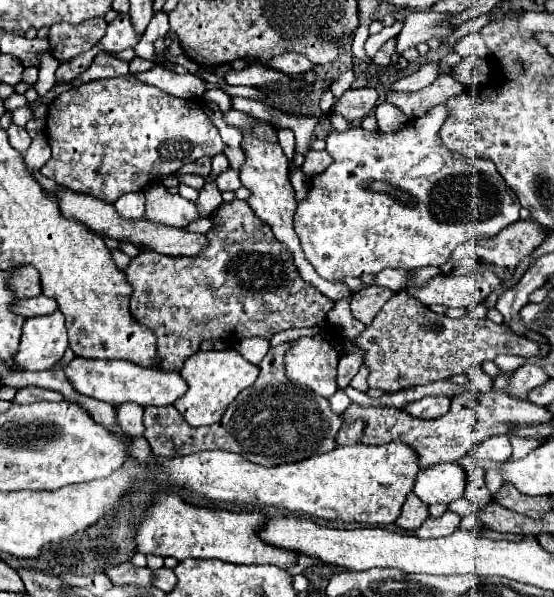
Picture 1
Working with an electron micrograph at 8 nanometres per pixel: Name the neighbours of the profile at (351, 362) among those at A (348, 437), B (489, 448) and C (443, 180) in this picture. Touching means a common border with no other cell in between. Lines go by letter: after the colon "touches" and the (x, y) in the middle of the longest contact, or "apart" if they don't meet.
A: apart
B: apart
C: apart

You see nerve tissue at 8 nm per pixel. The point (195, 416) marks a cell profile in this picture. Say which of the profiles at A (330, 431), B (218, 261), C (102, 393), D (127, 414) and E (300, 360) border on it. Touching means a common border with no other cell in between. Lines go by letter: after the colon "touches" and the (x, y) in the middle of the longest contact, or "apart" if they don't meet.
A: touches (225, 409)
B: touches (187, 358)
C: touches (186, 386)
D: apart
E: apart

